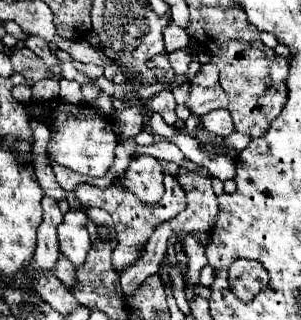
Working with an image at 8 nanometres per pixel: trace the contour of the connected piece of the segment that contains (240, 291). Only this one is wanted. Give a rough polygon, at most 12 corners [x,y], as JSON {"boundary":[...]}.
{"boundary":[[239,258],[229,268],[229,288],[251,302],[269,274],[257,260]]}

